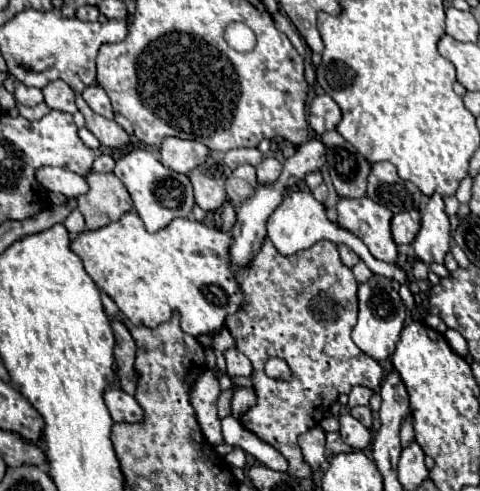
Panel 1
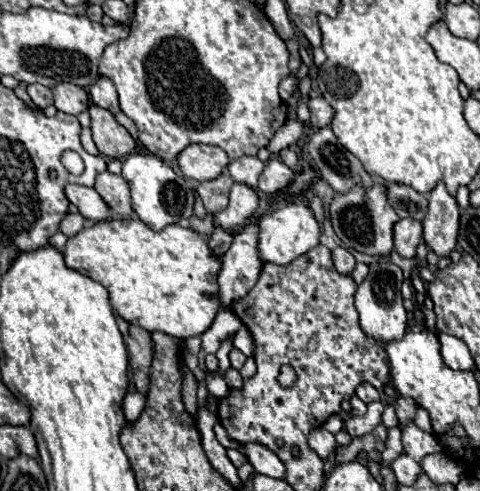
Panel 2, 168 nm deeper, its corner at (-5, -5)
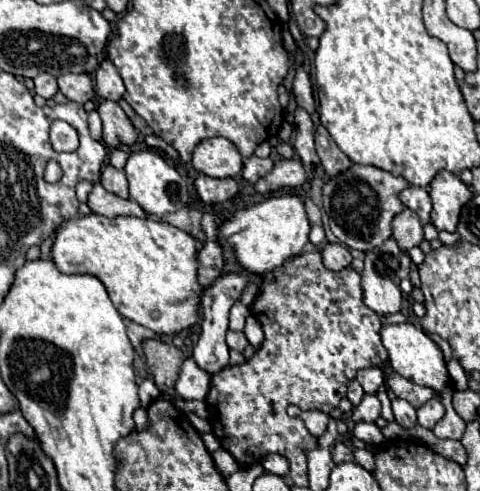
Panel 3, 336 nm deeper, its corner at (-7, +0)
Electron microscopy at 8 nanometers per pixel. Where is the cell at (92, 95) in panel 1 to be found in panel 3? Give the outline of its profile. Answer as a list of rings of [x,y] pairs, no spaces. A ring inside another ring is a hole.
[[[104,60],[94,74],[94,82],[96,82],[96,94],[102,100],[120,100],[124,94],[124,82],[116,70],[116,66],[110,60]]]

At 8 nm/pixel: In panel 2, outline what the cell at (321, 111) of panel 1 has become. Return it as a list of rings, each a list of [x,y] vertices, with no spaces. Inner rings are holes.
[[[322,97],[310,99],[308,109],[310,109],[310,123],[316,129],[322,129],[322,127],[330,125],[330,119],[334,117],[334,111],[330,111],[330,105],[326,103],[326,99],[322,99]]]

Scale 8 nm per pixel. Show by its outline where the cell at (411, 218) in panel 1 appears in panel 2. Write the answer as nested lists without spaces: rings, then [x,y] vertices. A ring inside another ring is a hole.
[[[400,219],[394,225],[394,249],[402,257],[414,257],[422,239],[422,223],[416,219]]]

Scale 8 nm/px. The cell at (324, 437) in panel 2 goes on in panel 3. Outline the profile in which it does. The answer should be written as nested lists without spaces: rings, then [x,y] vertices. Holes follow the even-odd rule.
[[[296,405],[288,406],[287,413],[292,417],[297,415],[302,418],[302,420],[306,422],[306,428],[308,428],[308,432],[310,432],[312,436],[318,438],[320,434],[324,434],[326,424],[328,424],[328,414],[316,412],[316,410],[302,411]]]

